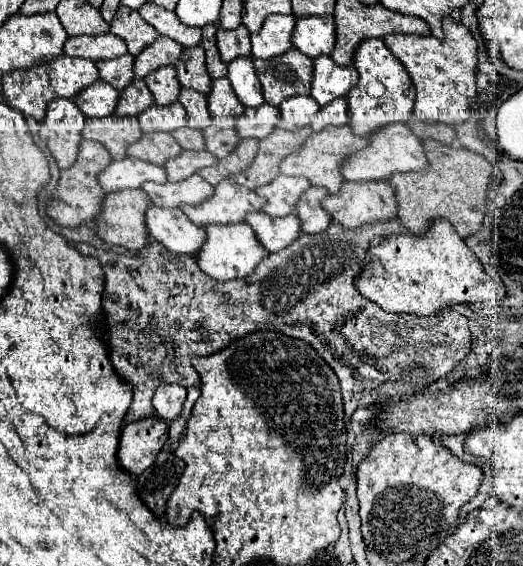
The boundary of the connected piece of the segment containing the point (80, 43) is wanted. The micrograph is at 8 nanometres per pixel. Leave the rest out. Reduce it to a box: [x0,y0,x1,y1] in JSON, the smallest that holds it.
[64,33,128,61]

